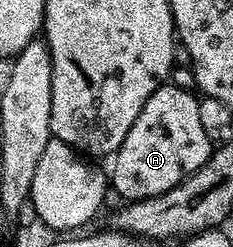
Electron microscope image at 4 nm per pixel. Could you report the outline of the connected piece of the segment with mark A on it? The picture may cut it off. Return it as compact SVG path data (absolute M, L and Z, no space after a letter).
M166 84L160 86L143 104L143 112L135 116L135 124L127 132L123 144L112 155L113 174L111 170L111 190L121 197L121 200L138 202L144 198L154 198L166 194L175 188L187 176L191 176L209 159L211 143L199 120L199 98L192 90L184 90L177 86Z

